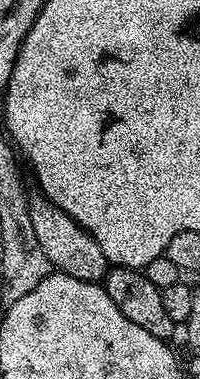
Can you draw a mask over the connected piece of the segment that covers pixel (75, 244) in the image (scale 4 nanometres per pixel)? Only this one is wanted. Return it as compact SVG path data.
M39 190L29 192L28 203L36 240L52 267L59 274L75 277L87 283L101 282L108 274L110 264L93 235L79 226L61 207L55 206L45 198L43 192Z

